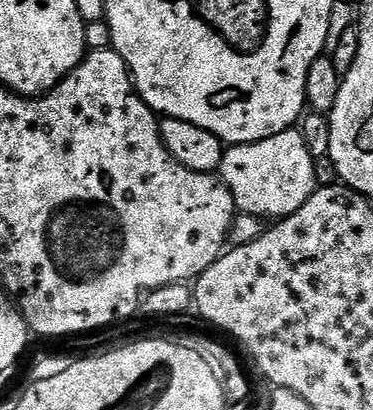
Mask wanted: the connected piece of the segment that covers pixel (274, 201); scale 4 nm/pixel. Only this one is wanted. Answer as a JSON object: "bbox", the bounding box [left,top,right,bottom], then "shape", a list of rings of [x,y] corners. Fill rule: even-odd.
{"bbox":[217,128,317,220],"shape":[[[292,128],[260,142],[228,145],[217,174],[229,188],[236,211],[264,220],[278,220],[297,212],[317,189],[315,166],[316,159],[311,157],[303,135]]]}

